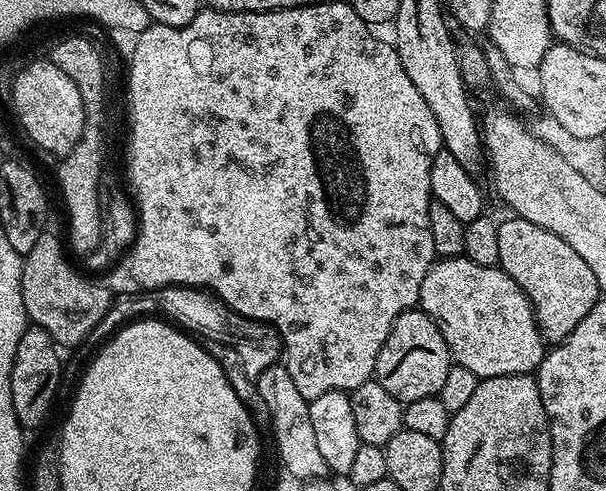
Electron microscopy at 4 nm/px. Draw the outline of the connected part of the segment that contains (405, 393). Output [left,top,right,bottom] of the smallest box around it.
[375,308,451,402]

